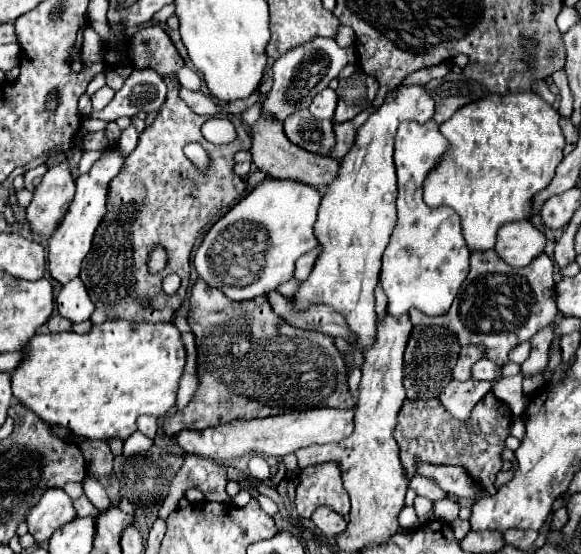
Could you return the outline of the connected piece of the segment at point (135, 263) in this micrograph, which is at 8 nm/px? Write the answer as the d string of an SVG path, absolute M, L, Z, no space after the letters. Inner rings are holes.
M163 75L169 89L167 101L153 119L153 123L139 135L135 151L125 159L123 169L111 181L107 215L103 217L89 257L81 267L81 281L95 305L91 321L95 325L109 319L131 321L171 321L181 307L191 273L191 249L205 225L217 213L231 203L235 205L245 193L245 179L233 173L233 155L241 149L249 149L251 137L247 125L233 117L229 119L237 129L237 139L227 145L213 145L203 139L201 123L209 115L193 113L179 97L179 81L173 75ZM187 143L201 143L211 157L211 167L199 173L185 157L183 147ZM155 247L163 247L167 253L167 267L159 273L149 273L147 261ZM177 273L181 287L175 295L167 295L161 287L163 277Z

